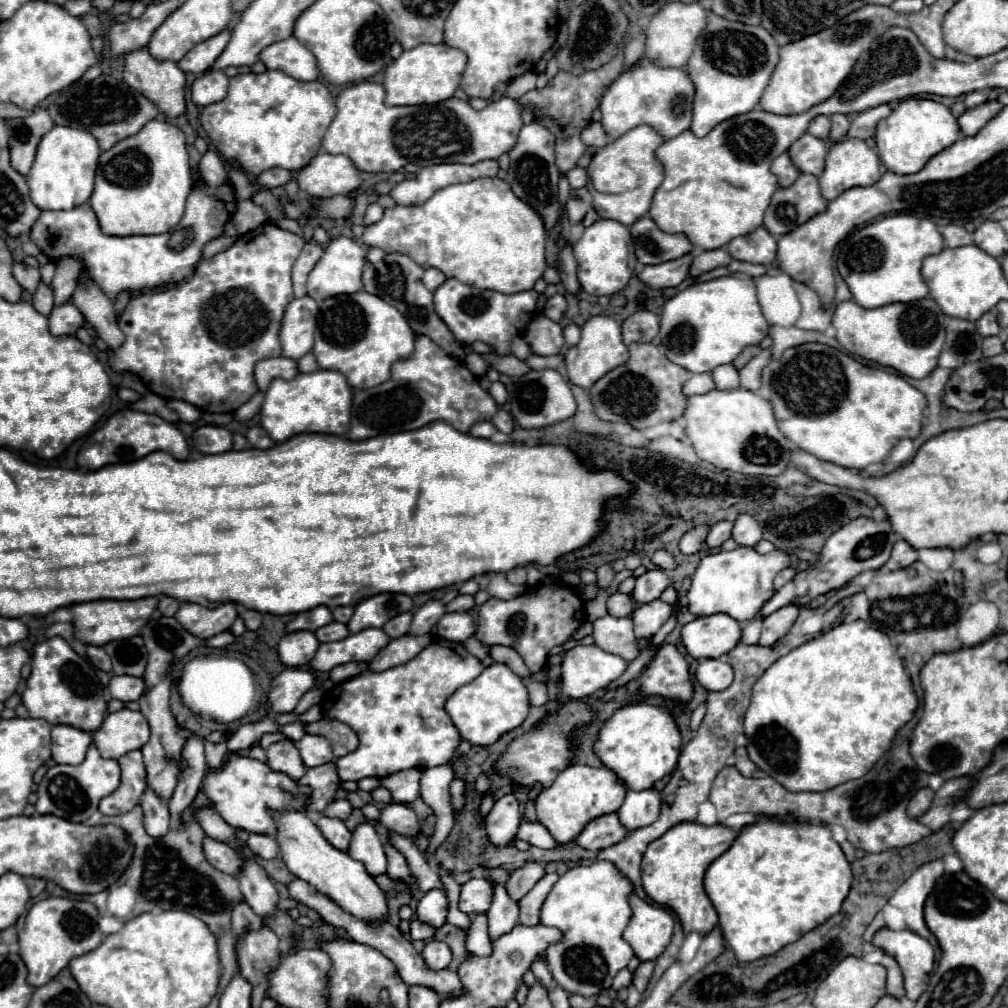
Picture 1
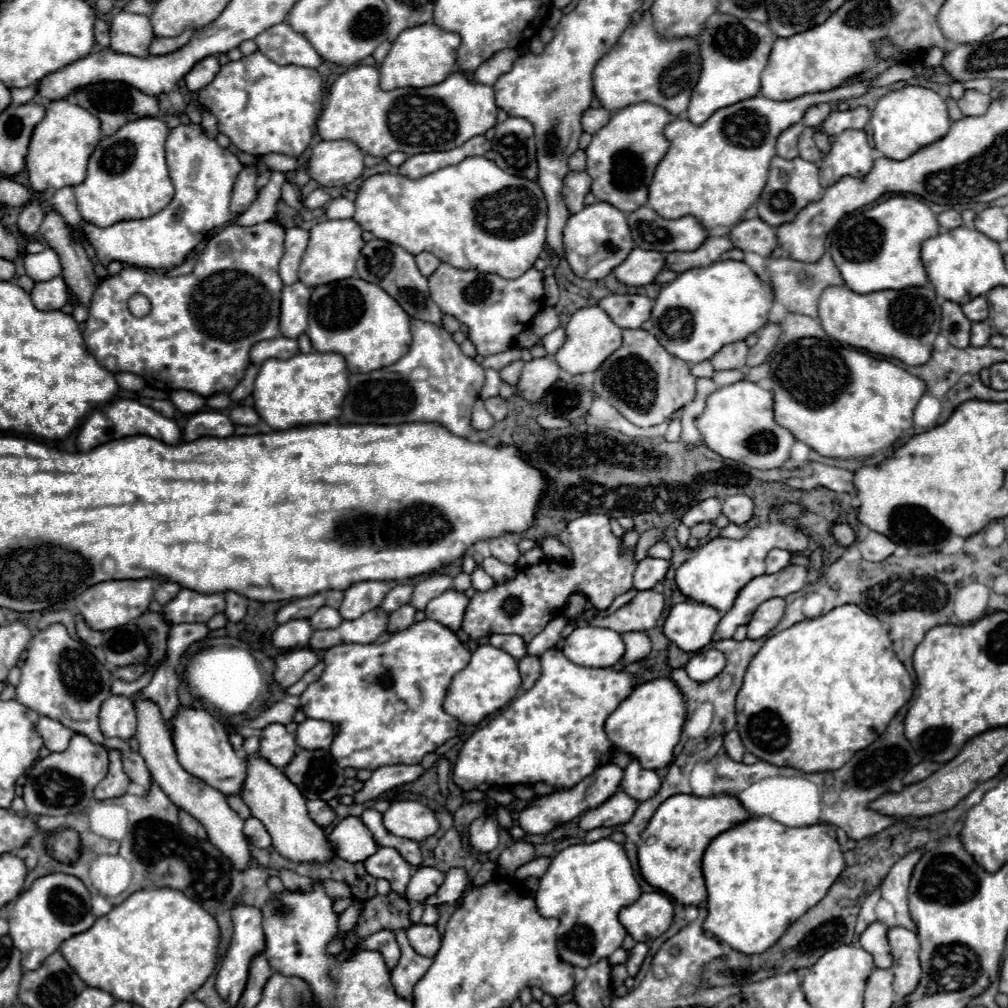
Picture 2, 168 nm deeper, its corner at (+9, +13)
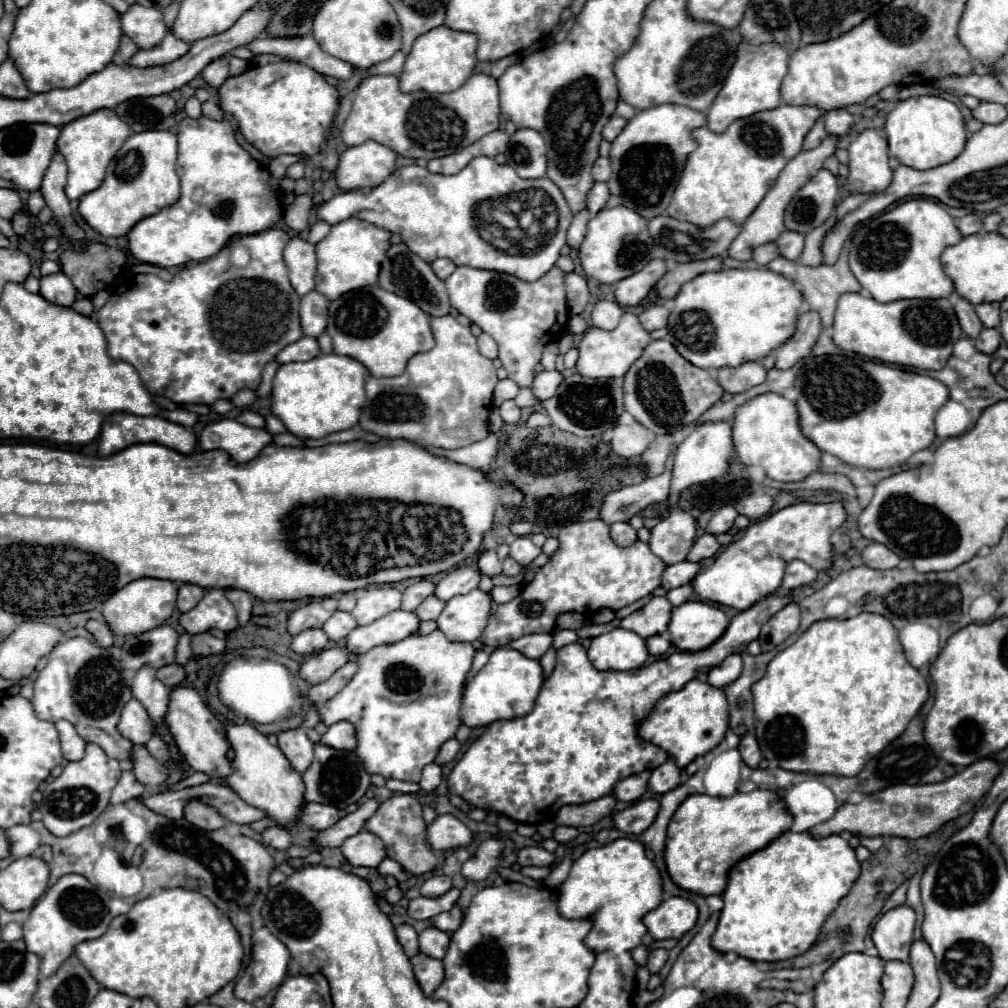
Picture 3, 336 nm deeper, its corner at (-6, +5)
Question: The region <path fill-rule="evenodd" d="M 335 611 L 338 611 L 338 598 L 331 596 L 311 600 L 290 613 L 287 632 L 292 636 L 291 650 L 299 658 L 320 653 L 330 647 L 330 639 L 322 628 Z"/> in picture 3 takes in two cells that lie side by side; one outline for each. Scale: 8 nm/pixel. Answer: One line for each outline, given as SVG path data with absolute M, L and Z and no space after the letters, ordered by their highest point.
M336 596L324 599L311 600L307 604L290 613L287 621L287 632L295 636L306 629L323 628L323 624L338 611L338 598Z
M311 628L292 636L290 647L299 658L303 658L306 655L320 653L320 651L328 649L330 645L330 639L322 628Z

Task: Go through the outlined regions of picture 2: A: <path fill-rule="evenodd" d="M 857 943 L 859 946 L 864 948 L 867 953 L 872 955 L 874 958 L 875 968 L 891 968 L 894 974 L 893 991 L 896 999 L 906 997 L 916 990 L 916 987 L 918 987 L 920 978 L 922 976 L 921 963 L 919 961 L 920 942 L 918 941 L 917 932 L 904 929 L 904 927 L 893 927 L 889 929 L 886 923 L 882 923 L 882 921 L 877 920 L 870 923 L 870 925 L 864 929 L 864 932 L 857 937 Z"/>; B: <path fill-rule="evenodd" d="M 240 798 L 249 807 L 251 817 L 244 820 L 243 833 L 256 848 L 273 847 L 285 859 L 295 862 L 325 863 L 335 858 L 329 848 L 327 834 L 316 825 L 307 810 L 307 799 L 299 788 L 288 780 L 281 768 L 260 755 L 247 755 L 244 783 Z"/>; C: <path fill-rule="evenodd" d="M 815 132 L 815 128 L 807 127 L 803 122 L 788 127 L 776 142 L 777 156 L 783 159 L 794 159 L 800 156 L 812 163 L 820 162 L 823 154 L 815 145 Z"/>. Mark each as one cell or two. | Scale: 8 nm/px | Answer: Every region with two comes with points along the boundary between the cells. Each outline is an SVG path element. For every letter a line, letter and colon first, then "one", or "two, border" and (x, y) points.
A: two, border (889, 929), (886, 936), (890, 945), (891, 967)
B: two, border (251, 817), (254, 816), (262, 823), (271, 838), (271, 846)
C: two, border (805, 126), (798, 137), (797, 151), (799, 155)

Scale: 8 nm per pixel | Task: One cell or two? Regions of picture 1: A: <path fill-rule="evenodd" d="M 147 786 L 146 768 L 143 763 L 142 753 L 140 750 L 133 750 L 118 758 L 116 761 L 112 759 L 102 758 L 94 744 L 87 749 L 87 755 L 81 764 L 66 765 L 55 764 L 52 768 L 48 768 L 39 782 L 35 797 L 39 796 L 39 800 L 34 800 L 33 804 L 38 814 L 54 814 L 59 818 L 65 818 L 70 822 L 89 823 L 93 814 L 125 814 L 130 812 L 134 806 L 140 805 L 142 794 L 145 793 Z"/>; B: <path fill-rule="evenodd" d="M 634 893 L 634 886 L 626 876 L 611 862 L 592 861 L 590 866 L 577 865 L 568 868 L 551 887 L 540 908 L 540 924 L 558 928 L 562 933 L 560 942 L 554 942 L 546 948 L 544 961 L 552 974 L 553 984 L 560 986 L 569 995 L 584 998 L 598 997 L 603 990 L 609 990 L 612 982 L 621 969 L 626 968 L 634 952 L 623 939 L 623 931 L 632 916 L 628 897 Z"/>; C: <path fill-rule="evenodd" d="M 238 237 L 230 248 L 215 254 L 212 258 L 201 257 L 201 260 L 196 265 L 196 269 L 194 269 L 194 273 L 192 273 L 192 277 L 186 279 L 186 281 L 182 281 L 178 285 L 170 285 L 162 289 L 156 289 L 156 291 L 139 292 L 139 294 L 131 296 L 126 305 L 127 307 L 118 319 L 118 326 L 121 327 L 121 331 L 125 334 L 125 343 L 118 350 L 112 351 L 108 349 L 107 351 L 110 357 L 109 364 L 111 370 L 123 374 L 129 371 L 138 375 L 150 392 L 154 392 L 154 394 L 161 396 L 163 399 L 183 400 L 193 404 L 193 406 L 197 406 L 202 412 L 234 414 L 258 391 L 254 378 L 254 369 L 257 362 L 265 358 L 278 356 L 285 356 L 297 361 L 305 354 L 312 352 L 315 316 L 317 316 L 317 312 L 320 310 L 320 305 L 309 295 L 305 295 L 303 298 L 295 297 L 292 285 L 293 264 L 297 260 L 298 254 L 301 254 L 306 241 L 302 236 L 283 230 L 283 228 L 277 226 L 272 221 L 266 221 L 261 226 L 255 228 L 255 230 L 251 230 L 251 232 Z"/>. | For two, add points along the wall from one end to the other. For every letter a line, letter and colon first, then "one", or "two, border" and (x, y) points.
A: two, border (116, 760), (120, 769), (119, 783), (115, 789), (98, 803), (97, 810), (99, 813)
B: one
C: two, border (295, 298), (285, 307), (280, 319), (278, 340), (282, 355)

